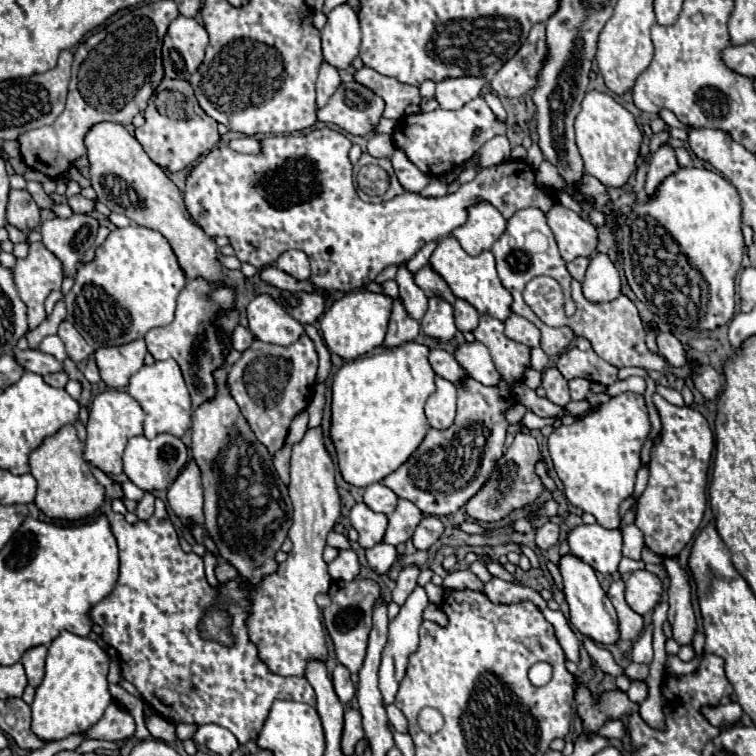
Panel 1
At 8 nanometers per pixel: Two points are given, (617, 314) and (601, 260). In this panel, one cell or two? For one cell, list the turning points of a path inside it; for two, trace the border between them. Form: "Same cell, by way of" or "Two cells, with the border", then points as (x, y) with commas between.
Two cells, with the border (581, 282), (582, 293), (585, 295), (585, 298), (587, 300), (590, 300), (592, 303), (607, 303), (611, 300), (617, 299), (621, 294)

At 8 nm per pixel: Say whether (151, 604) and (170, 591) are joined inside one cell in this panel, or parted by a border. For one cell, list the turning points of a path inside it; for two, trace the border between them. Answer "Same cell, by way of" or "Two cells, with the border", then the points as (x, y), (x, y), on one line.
Same cell, by way of (147, 605), (142, 593)

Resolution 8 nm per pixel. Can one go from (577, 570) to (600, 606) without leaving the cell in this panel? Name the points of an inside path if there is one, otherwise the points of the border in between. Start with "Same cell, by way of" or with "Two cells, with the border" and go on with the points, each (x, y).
Same cell, by way of (587, 597)

